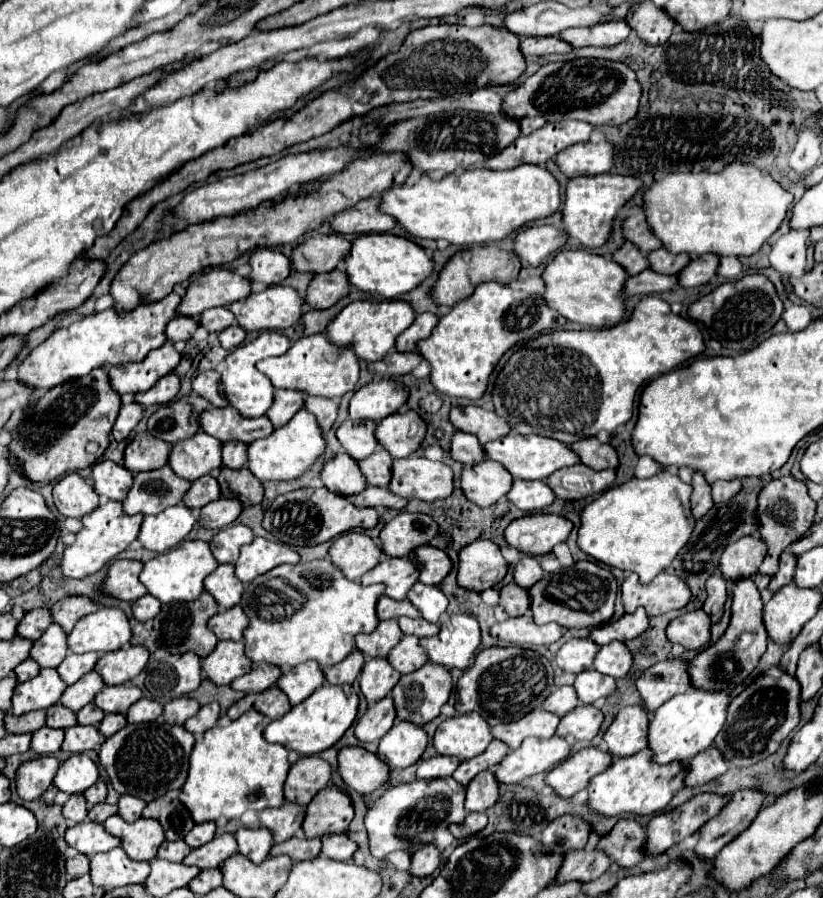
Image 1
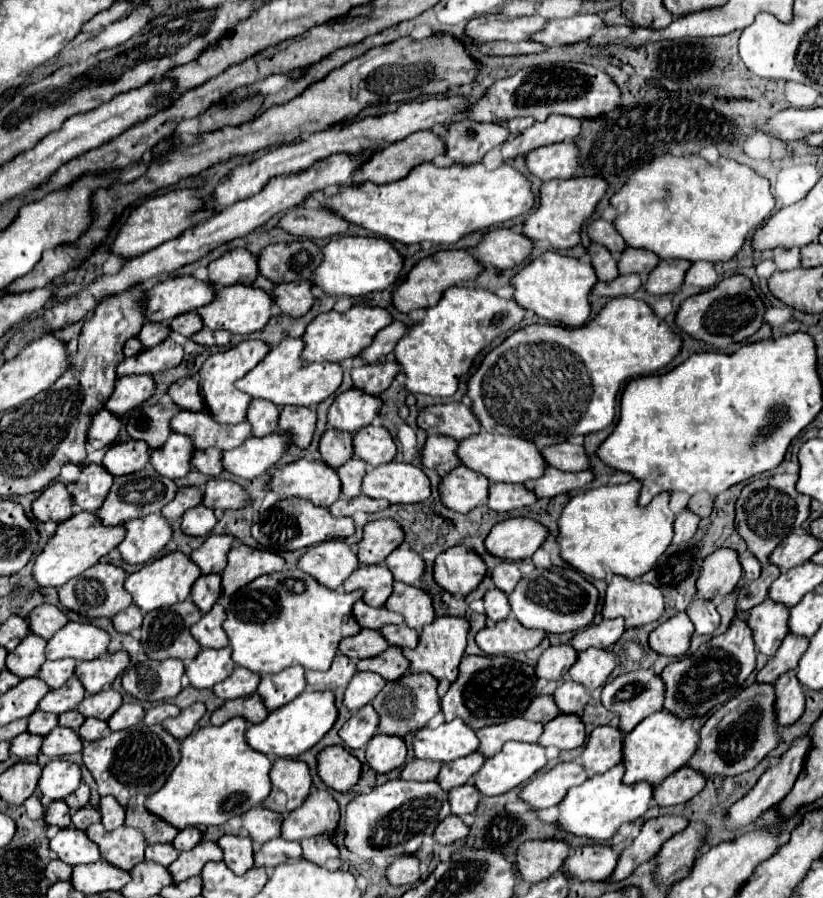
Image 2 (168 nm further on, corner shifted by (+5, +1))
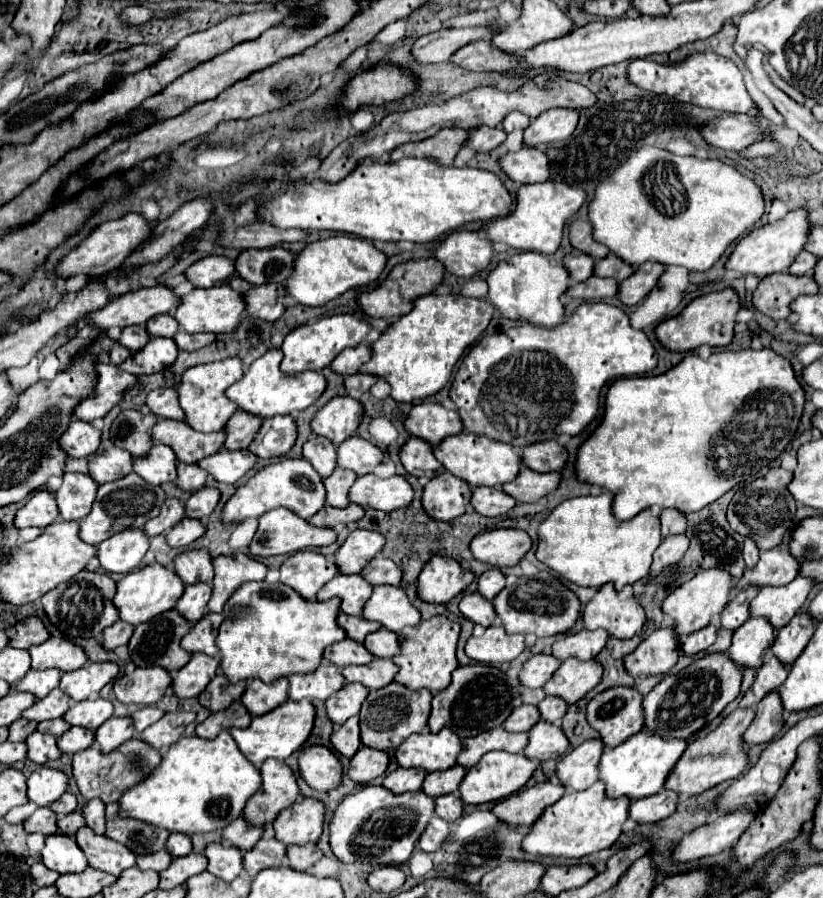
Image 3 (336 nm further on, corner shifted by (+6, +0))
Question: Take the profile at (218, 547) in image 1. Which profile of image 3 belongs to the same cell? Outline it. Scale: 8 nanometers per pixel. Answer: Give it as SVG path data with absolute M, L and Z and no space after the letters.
M205 549L185 551L175 559L175 573L183 579L185 585L193 583L211 583L213 563Z

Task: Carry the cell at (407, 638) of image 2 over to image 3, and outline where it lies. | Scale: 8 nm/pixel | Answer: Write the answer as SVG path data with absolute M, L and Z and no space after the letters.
M379 629L367 635L365 649L369 649L373 657L395 657L399 653L399 639L395 633L387 629Z

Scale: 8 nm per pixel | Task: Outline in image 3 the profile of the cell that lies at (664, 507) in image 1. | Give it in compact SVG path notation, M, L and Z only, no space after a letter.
M613 495L573 497L559 503L539 525L535 557L579 587L601 587L613 583L617 591L643 579L651 567L651 555L661 543L659 517L649 509L629 521L617 521L611 513Z

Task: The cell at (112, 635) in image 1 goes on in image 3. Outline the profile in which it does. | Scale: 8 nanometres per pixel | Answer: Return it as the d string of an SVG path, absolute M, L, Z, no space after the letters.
M51 637L41 645L29 647L29 655L33 661L31 669L59 669L61 673L67 673L81 669L87 663L85 651L61 637Z

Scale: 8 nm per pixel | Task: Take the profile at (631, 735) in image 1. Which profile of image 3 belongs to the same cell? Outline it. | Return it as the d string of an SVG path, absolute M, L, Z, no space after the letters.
M599 739L583 741L579 747L563 755L555 765L555 777L559 785L571 791L583 791L593 785L599 777L599 757L603 753L603 743Z

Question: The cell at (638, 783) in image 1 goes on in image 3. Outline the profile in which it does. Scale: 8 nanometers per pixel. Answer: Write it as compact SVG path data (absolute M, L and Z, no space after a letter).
M597 781L585 791L565 793L557 803L549 805L533 823L531 831L521 841L521 849L533 857L565 857L581 859L595 851L609 849L621 835L621 825L627 821L631 801L627 797L607 799L605 785Z

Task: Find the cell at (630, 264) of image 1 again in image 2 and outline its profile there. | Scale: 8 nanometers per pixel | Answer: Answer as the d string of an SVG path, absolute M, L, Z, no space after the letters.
M592 244L588 254L592 258L598 280L614 280L614 276L618 276L618 260L610 254L608 248L602 248L602 244Z

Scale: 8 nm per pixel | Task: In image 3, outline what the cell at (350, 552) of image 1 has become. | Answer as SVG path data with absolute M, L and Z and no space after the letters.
M297 551L285 559L279 569L279 581L301 593L305 599L313 599L317 591L329 583L339 571L333 561L313 551Z

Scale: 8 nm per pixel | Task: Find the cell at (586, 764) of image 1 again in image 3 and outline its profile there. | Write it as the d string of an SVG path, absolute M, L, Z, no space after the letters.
M543 781L495 803L491 811L503 823L525 827L535 823L539 815L545 811L545 807L559 801L563 793L565 789L557 781Z

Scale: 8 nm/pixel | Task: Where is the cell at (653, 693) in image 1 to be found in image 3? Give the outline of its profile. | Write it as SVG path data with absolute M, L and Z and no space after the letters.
M613 687L587 703L587 723L599 733L605 747L613 749L643 729L641 701L635 689Z

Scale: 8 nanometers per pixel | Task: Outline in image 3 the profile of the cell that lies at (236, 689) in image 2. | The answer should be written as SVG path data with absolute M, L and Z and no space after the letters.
M217 675L217 677L213 677L213 681L209 681L205 691L197 699L203 707L217 713L217 711L229 707L235 699L239 699L243 695L243 691L245 691L245 681L239 681L233 685L227 681L225 675Z

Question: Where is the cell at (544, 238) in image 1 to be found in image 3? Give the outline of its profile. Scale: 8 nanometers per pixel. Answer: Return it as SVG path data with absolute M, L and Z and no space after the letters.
M453 231L433 249L433 259L437 259L447 273L457 277L475 275L489 265L491 257L491 241L471 231Z

